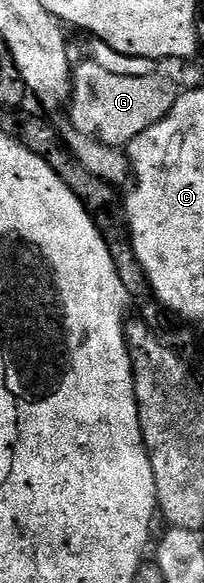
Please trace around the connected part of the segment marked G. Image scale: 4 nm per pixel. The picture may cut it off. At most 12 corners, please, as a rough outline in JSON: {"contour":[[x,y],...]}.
{"contour":[[72,69],[69,120],[127,146],[175,106],[165,76]]}

